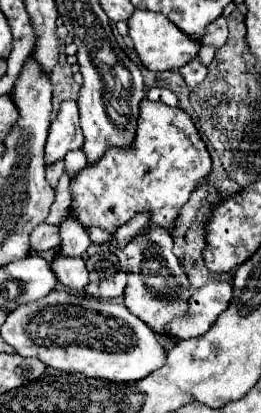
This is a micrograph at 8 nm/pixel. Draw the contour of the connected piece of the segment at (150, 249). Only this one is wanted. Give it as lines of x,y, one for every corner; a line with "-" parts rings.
144,227
126,247
112,247
110,251
116,253
124,273
128,275
128,287
124,291
126,307
158,335
162,335
166,323
188,311
190,299
190,281
184,267
172,253
172,235
168,231
160,231
160,227

